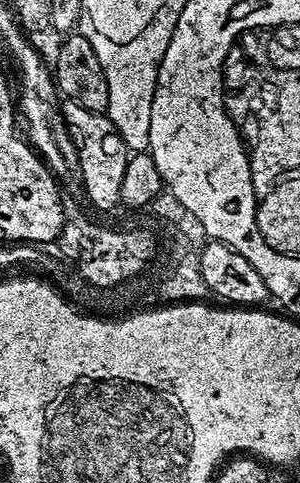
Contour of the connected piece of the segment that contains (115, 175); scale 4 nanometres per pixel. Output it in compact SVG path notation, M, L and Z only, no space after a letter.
M65 100L63 104L64 121L76 140L76 157L80 160L78 177L83 182L87 203L96 209L117 208L120 205L122 177L126 175L130 150L107 115L86 111L86 107L78 107L78 103L73 101Z

